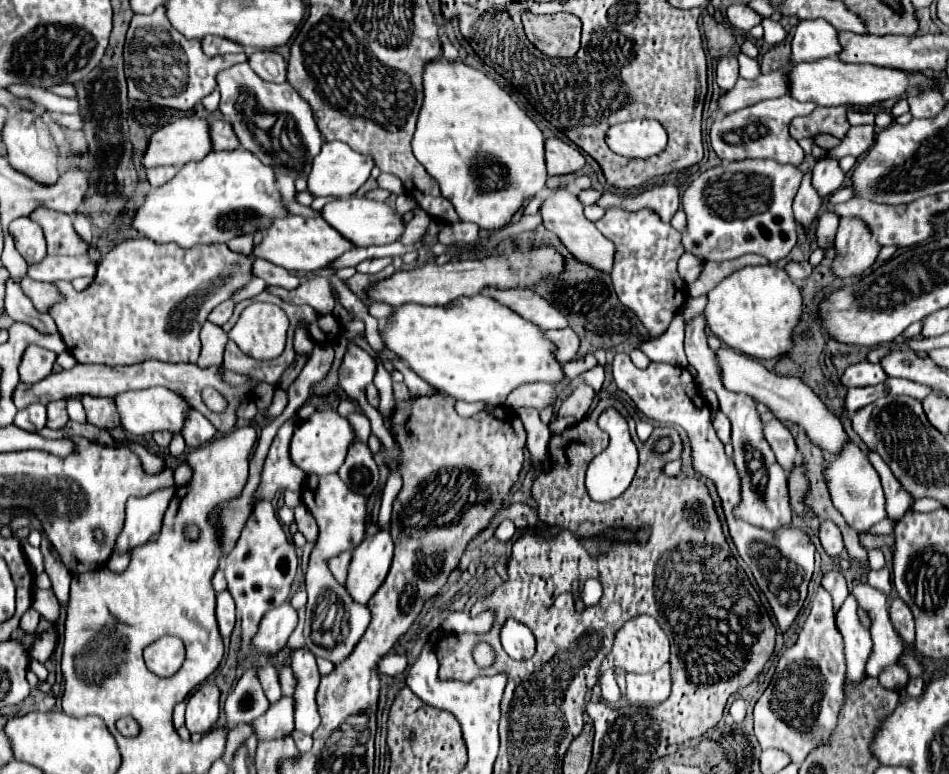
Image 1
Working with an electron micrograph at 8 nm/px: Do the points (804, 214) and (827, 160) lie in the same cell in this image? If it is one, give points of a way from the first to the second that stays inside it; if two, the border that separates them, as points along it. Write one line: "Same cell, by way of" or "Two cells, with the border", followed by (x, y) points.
Two cells, with the border (812, 173), (812, 184), (815, 186), (817, 193), (819, 193), (819, 195), (824, 200)

